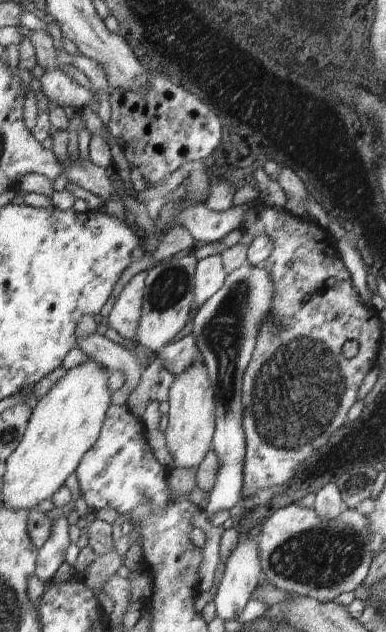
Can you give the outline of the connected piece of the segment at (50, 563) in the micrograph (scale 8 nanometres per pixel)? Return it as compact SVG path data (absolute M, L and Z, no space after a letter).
M58 516L52 521L50 538L38 550L35 575L40 581L52 582L56 572L66 565L67 550L72 542L69 528L67 518Z

